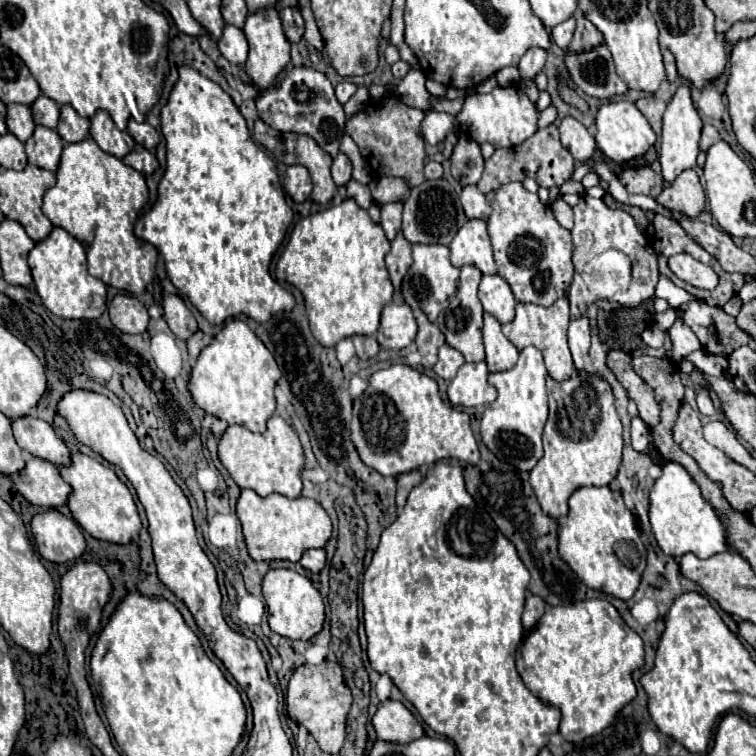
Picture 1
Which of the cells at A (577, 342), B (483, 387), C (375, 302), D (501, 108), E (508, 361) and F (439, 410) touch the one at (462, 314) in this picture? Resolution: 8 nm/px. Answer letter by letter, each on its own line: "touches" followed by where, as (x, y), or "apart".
A: apart
B: touches (475, 362)
C: apart
D: apart
E: touches (482, 336)
F: apart

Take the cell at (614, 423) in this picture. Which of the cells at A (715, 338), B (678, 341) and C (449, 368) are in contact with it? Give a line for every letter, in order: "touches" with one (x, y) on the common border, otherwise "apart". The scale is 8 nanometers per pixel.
A: apart
B: apart
C: apart

